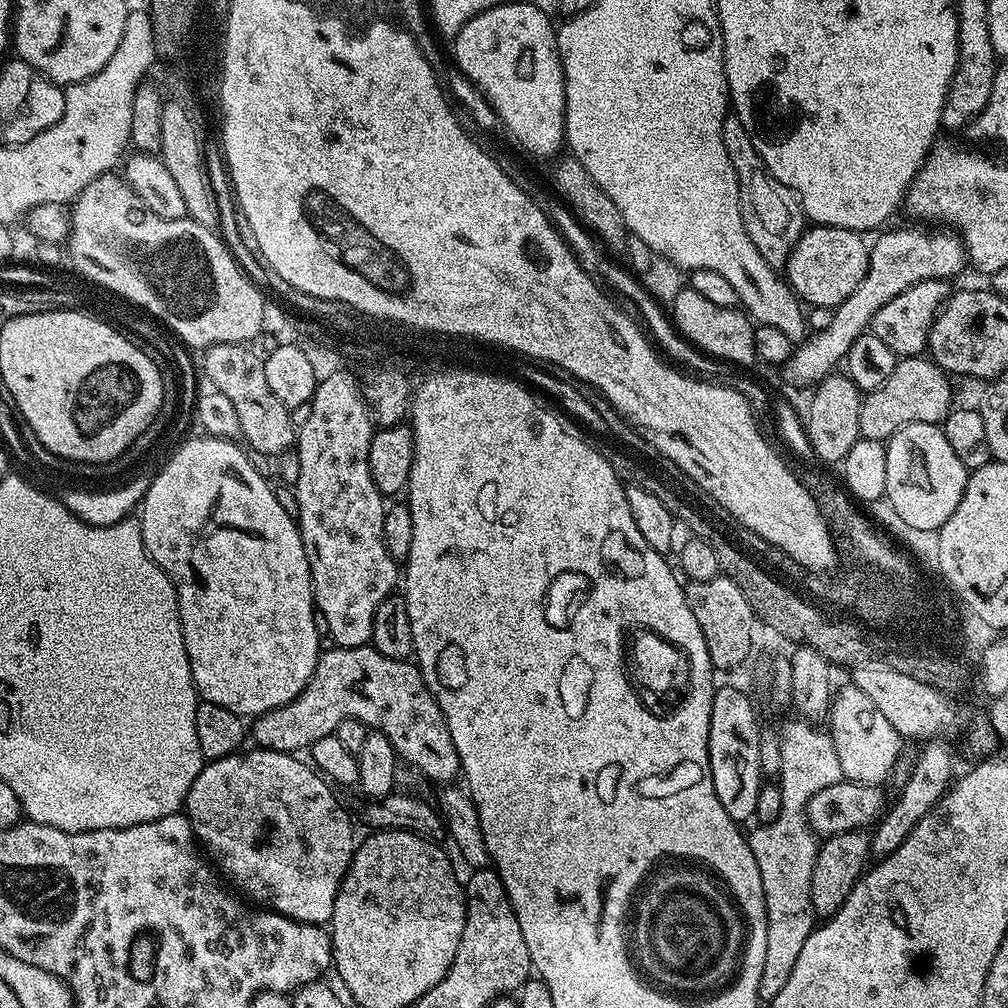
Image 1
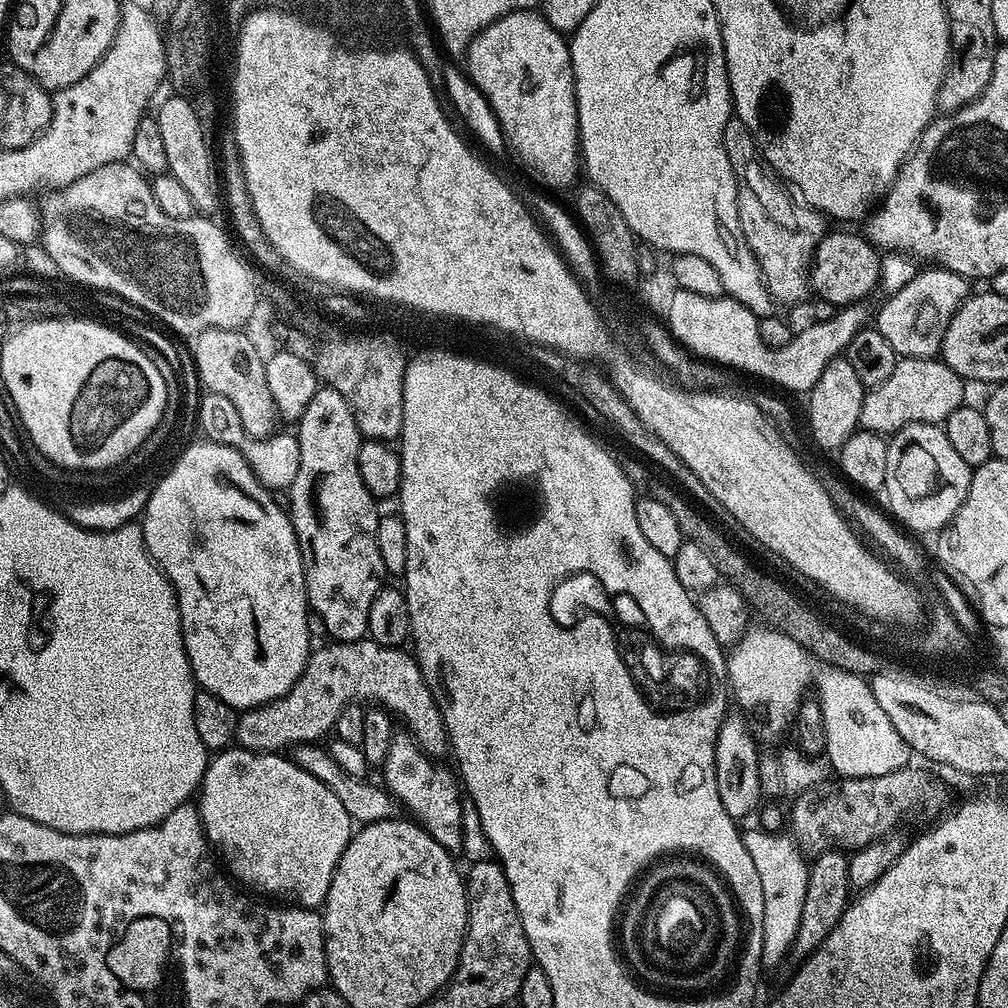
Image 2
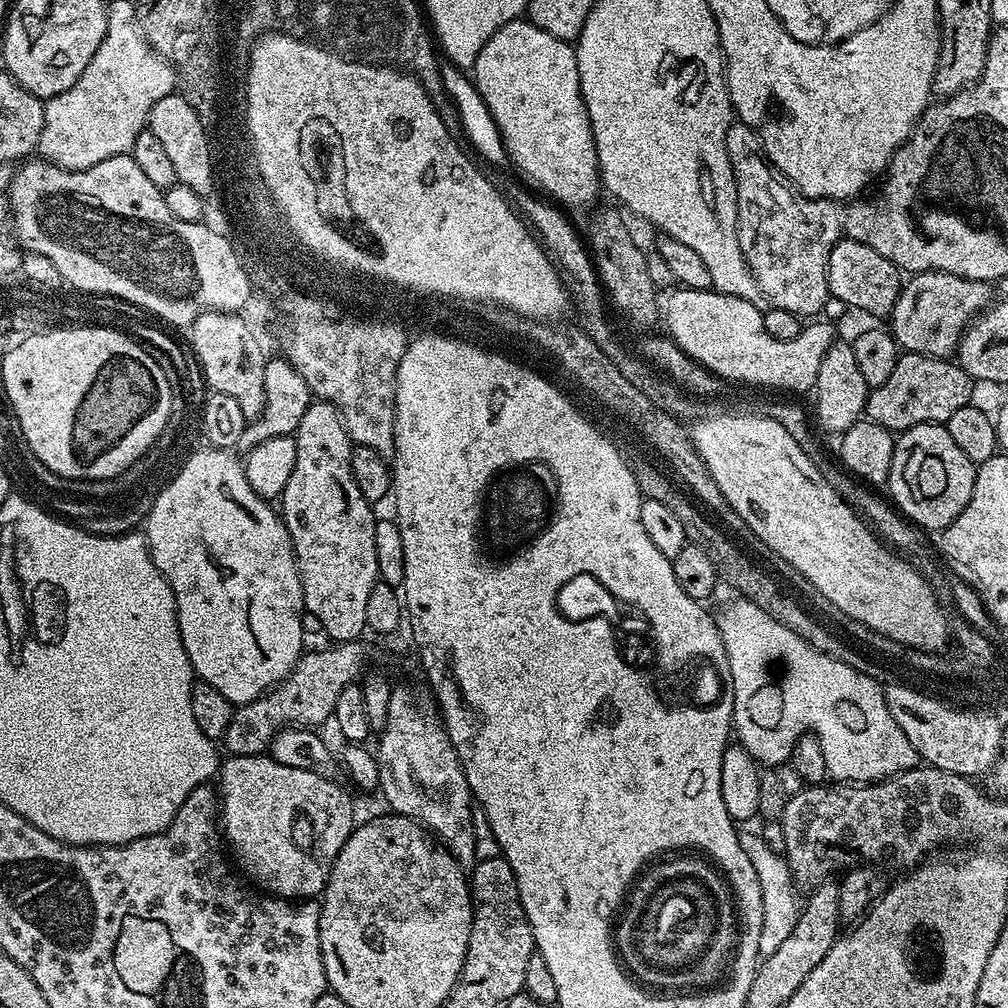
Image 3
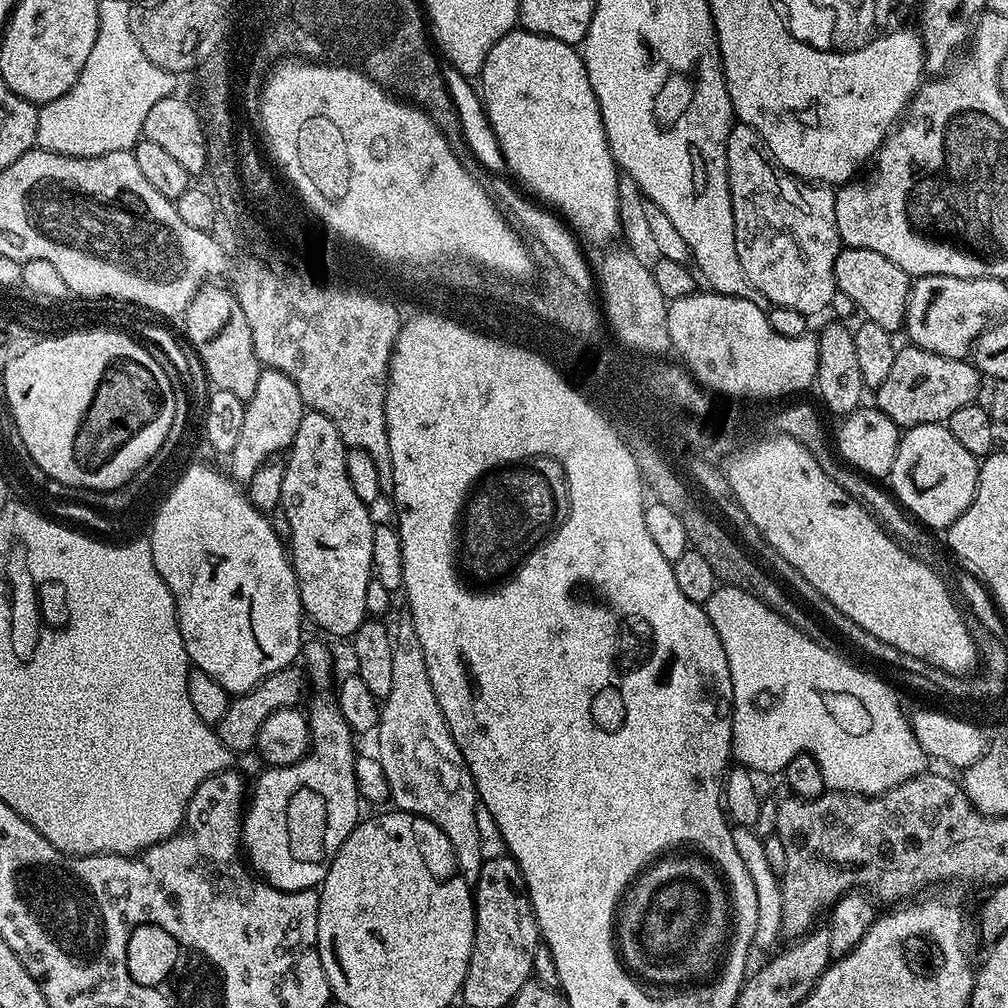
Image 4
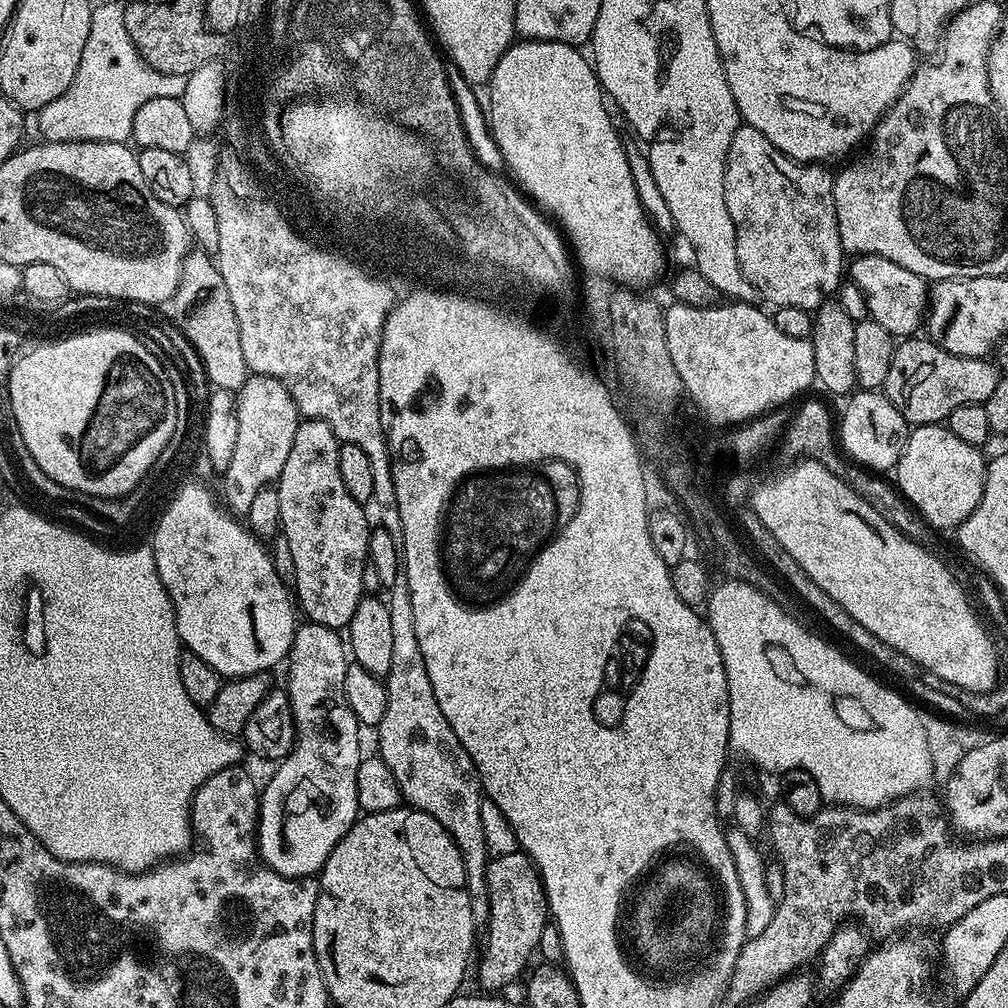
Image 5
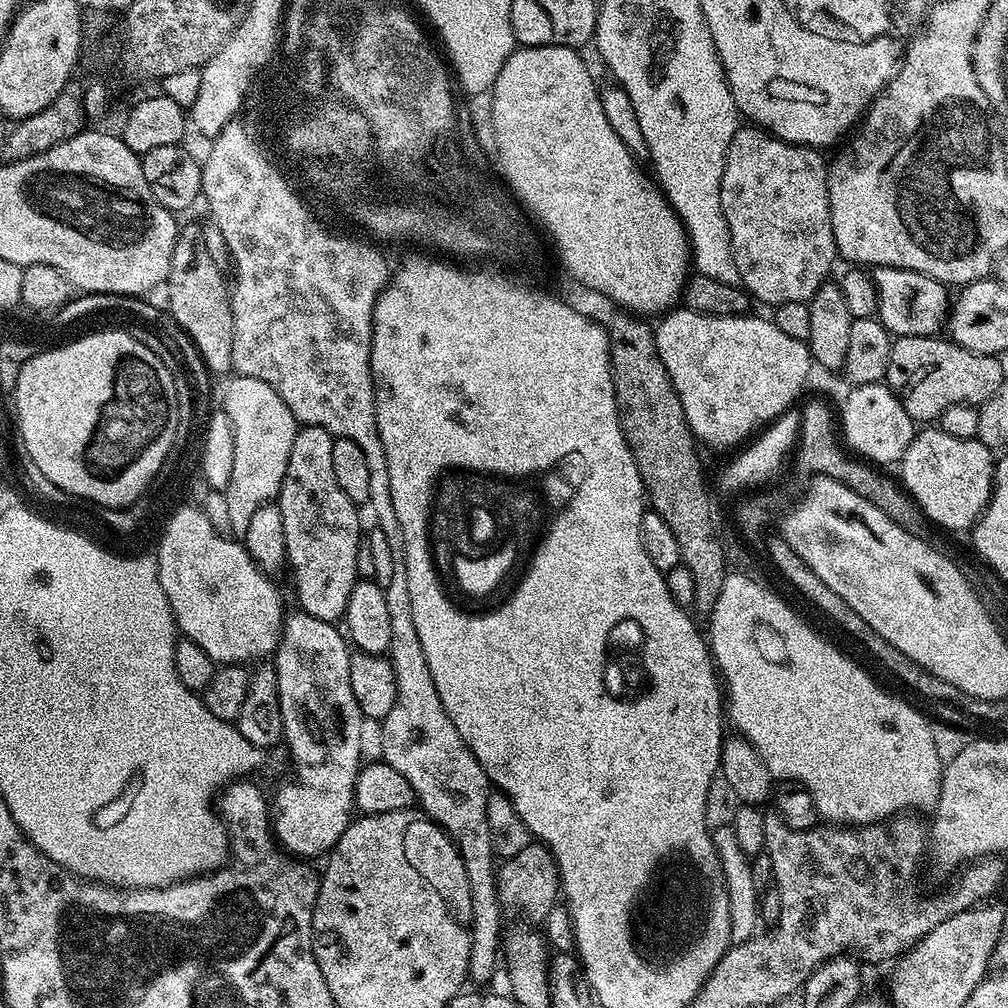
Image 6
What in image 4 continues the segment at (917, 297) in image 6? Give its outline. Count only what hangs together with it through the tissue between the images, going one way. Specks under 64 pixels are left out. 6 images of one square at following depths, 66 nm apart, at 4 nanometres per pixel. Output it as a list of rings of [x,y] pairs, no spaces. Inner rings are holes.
[[[845,247],[838,254],[836,265],[834,266],[834,274],[836,275],[838,291],[852,298],[855,307],[859,309],[860,312],[864,311],[864,314],[862,314],[864,320],[878,322],[878,326],[882,326],[882,330],[893,334],[899,333],[901,329],[903,329],[904,311],[908,305],[910,277],[907,272],[902,270],[902,266],[894,266],[894,262],[890,262],[890,258],[876,253],[875,250]]]

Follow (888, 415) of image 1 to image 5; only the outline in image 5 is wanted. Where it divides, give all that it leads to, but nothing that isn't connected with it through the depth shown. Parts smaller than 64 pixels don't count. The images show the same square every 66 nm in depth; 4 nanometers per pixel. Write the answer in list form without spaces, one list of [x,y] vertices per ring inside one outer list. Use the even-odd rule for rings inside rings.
[[[904,338],[897,343],[894,350],[894,362],[890,362],[890,374],[886,374],[886,382],[882,391],[887,400],[894,402],[894,406],[909,426],[939,424],[947,421],[950,410],[958,406],[984,404],[994,392],[1001,377],[997,365],[991,359],[962,358],[950,354],[941,344],[935,344],[927,338]]]

